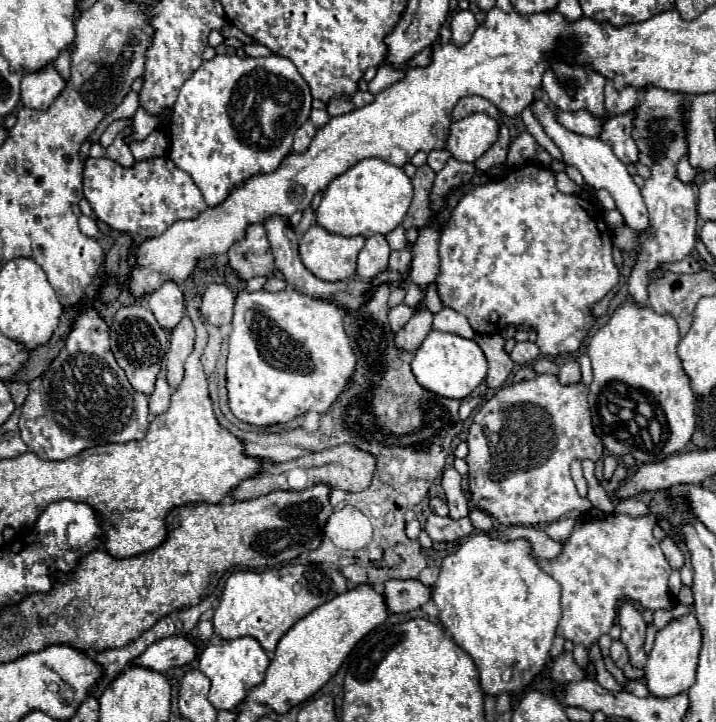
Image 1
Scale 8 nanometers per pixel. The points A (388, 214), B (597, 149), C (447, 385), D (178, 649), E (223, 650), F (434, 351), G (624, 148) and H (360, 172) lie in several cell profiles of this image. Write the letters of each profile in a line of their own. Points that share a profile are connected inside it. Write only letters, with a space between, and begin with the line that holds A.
A H
B
C F
D
E
G

